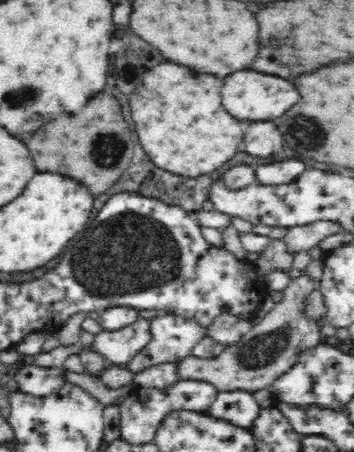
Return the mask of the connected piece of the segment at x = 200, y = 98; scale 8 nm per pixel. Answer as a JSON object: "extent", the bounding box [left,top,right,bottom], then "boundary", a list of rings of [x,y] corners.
{"extent":[130,63,246,177],"boundary":[[[160,63],[144,73],[142,85],[134,93],[136,99],[130,101],[130,113],[140,145],[156,167],[184,177],[198,177],[220,169],[238,153],[246,123],[232,119],[222,109],[220,87],[222,79],[198,75],[172,63]]]}

